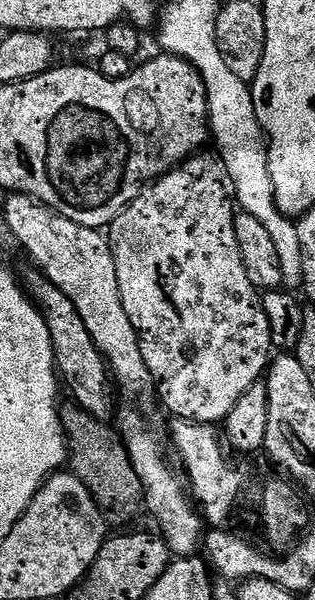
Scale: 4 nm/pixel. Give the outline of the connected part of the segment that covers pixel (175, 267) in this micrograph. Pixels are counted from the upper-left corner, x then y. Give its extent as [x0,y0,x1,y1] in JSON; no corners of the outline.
[107,154,275,425]

